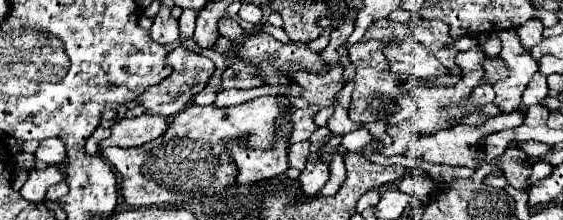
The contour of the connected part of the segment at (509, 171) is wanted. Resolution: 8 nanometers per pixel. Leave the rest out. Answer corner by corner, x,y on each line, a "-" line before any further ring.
511,145
503,157
499,157
499,163
501,163
501,169
503,169
503,175
507,177
509,185
513,185
515,189
525,189
525,181
529,179
531,175
531,169
525,169
521,165
523,157
527,157
521,149
517,149
517,145

